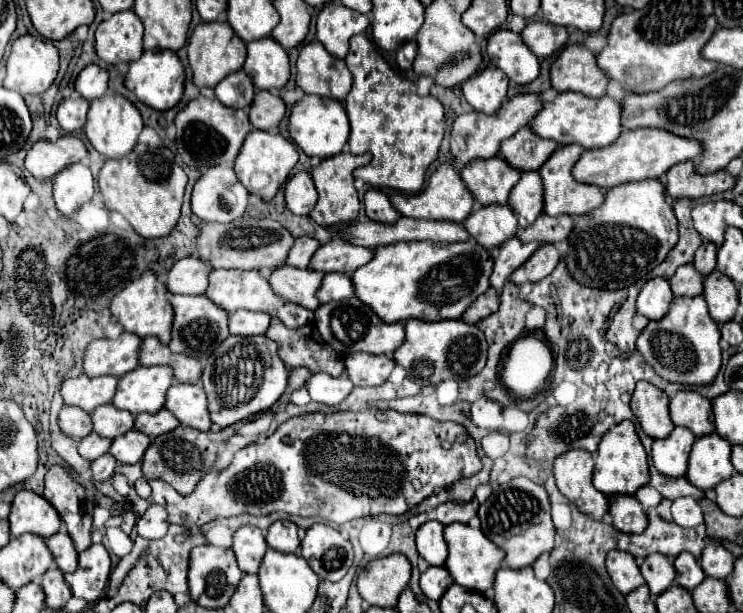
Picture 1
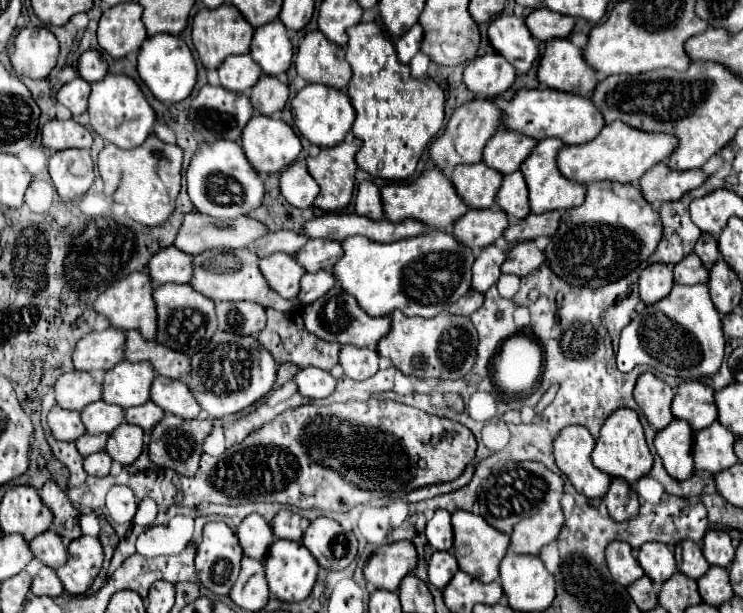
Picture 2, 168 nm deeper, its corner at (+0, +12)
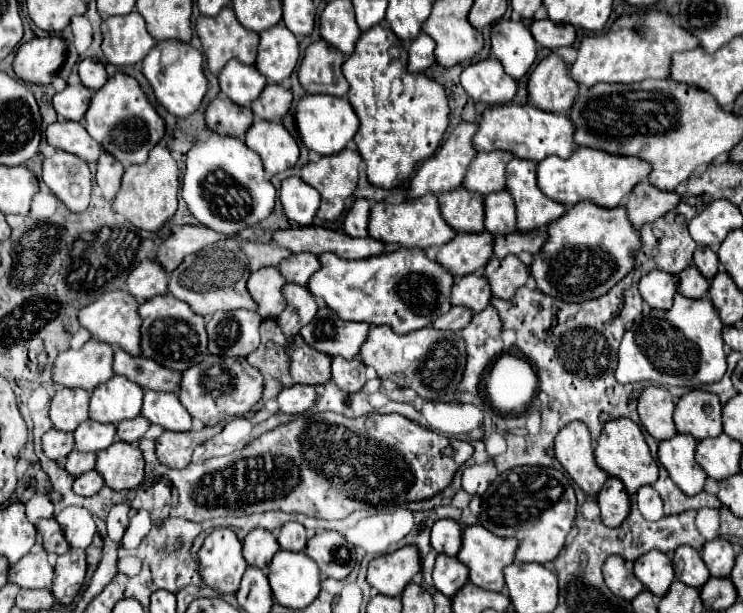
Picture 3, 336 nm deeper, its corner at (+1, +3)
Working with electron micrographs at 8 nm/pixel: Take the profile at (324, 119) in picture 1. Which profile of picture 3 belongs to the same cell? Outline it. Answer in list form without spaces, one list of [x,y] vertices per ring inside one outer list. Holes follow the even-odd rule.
[[[305,95],[295,107],[295,123],[297,131],[301,135],[301,141],[307,149],[317,151],[319,155],[335,155],[345,149],[347,141],[353,139],[353,135],[359,129],[359,119],[351,107],[351,103],[345,97],[333,97],[333,95]]]

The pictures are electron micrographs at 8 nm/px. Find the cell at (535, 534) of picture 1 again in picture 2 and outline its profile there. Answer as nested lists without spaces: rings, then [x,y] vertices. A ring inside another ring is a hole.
[[[522,462],[522,468],[526,468],[526,472],[542,472],[542,476],[530,476],[530,480],[538,480],[538,484],[546,484],[546,492],[542,492],[542,500],[538,500],[538,508],[534,508],[534,516],[526,516],[526,520],[518,520],[518,524],[514,524],[514,530],[508,532],[510,550],[516,554],[534,554],[536,556],[544,544],[550,544],[556,540],[560,526],[564,524],[564,516],[562,516],[562,508],[560,508],[560,496],[564,492],[564,484],[558,474],[550,472],[540,462]]]

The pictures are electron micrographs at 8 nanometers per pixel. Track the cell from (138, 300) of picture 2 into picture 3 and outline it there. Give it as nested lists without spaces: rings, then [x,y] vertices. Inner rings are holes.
[[[111,291],[111,293],[103,293],[97,301],[83,307],[79,311],[79,323],[81,323],[81,327],[85,327],[93,335],[93,339],[109,343],[113,347],[121,347],[129,355],[141,355],[141,347],[139,347],[141,317],[137,313],[137,309],[139,309],[139,303],[133,301],[133,297],[129,297],[129,293]]]

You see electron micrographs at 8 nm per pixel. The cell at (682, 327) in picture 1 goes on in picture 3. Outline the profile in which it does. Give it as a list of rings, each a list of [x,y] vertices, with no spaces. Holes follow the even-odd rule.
[[[677,293],[671,309],[653,309],[627,329],[619,347],[615,377],[619,383],[653,381],[657,385],[681,385],[689,389],[715,383],[727,369],[721,329],[723,323],[717,309],[707,297],[689,299]]]

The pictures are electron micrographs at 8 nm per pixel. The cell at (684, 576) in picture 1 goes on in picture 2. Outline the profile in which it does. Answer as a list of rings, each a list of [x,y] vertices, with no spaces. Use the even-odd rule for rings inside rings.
[[[690,540],[678,542],[676,550],[674,550],[674,556],[676,556],[678,570],[682,574],[694,578],[694,580],[698,580],[710,568],[710,564],[706,564],[706,558],[702,556],[700,546],[694,544],[694,542],[690,542]]]

